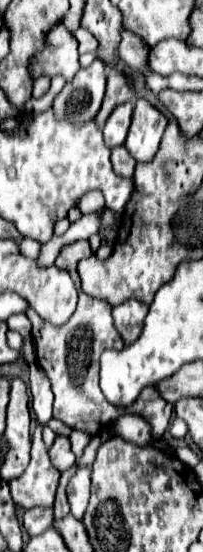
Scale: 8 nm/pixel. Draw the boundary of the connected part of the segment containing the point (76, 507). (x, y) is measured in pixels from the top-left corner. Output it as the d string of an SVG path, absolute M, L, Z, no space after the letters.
M83 467L67 485L67 497L71 505L71 513L77 519L83 519L83 513L89 503L89 487L91 487L91 469Z

